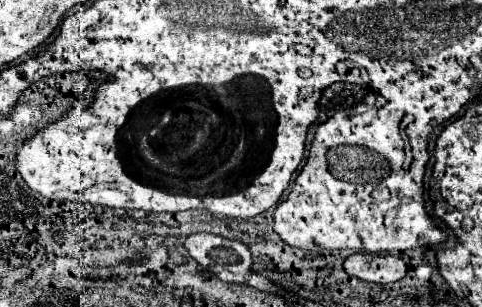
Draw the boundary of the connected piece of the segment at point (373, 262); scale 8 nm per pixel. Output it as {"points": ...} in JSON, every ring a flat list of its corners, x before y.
{"points":[[351,254,345,258,343,268,365,282,373,284,391,284,401,280,407,274,407,264,399,256,391,254]]}

